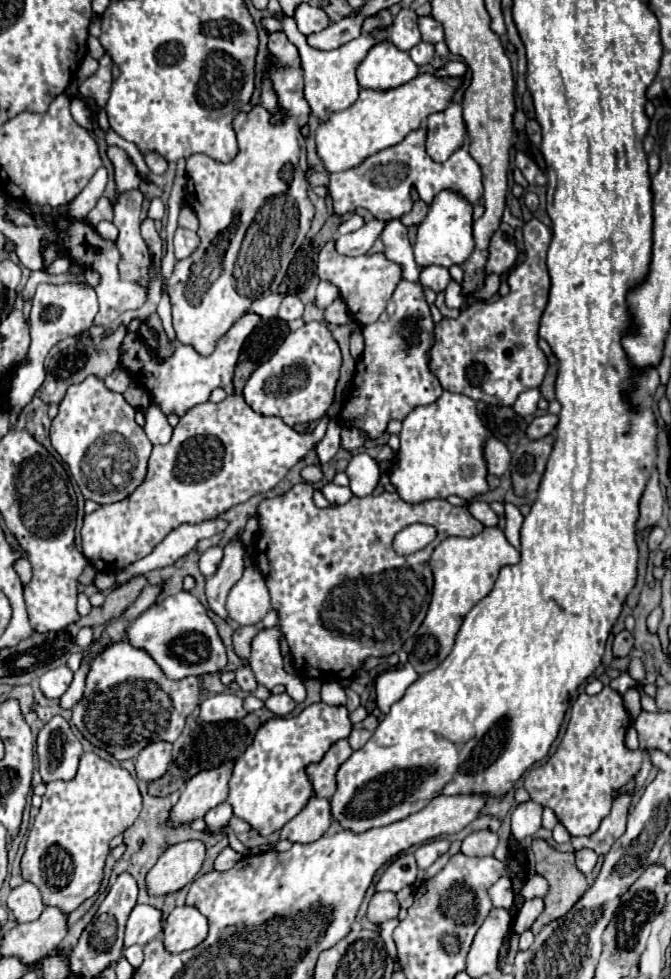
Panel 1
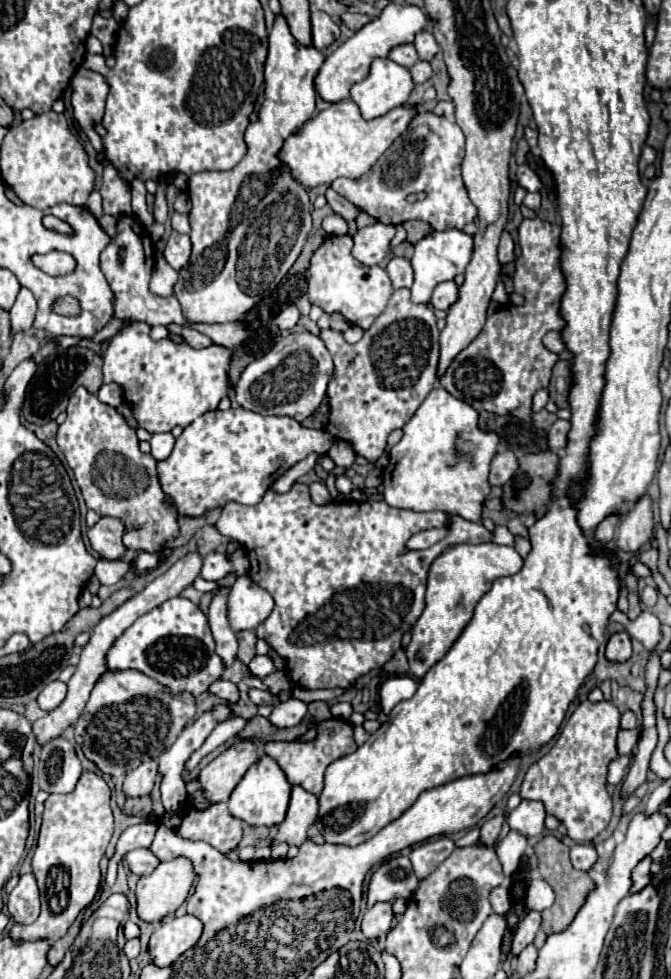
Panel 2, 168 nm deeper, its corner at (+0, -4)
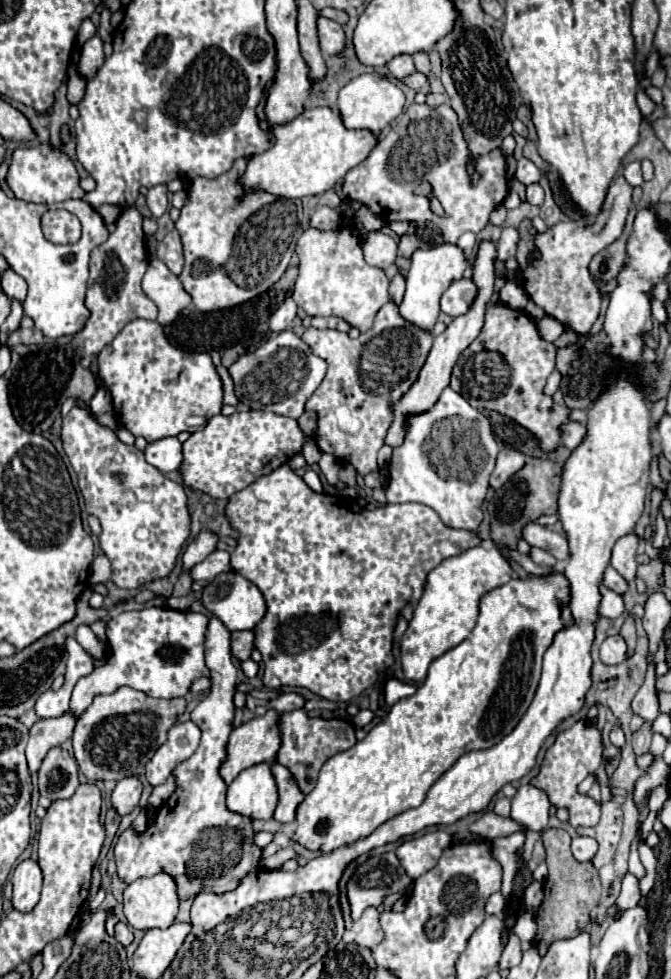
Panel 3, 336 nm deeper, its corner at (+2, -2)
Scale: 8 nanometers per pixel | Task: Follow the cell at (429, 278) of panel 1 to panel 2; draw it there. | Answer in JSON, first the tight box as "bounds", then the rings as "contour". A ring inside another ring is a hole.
{"bounds":[431,280,457,310],"contour":[[[447,280],[435,286],[435,292],[431,296],[431,306],[447,310],[455,300],[457,300],[457,284],[453,280]]]}

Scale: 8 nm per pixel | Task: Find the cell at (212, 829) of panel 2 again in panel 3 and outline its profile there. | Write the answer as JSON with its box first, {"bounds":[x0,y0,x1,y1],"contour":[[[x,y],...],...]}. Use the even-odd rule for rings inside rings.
{"bounds":[115,618,263,900],"contour":[[[217,618],[209,620],[207,642],[205,642],[205,662],[207,662],[207,668],[211,670],[211,690],[209,690],[207,698],[203,698],[191,712],[191,720],[201,730],[201,744],[189,760],[185,760],[173,768],[175,790],[169,796],[169,800],[155,812],[147,830],[143,834],[137,834],[133,828],[127,828],[121,832],[121,836],[115,844],[117,876],[121,882],[131,884],[141,876],[153,876],[153,874],[165,872],[165,874],[173,876],[173,880],[177,882],[179,900],[191,900],[203,890],[213,892],[213,894],[225,894],[229,890],[235,890],[237,882],[245,874],[251,874],[253,870],[259,868],[259,858],[263,852],[263,848],[259,848],[253,842],[253,836],[255,836],[253,826],[251,826],[251,832],[245,830],[247,818],[231,812],[225,806],[227,786],[219,774],[219,768],[221,768],[221,762],[225,762],[225,756],[227,756],[225,748],[229,742],[229,734],[233,730],[233,718],[235,718],[233,696],[235,696],[235,686],[237,686],[237,670],[231,662],[231,632]]]}

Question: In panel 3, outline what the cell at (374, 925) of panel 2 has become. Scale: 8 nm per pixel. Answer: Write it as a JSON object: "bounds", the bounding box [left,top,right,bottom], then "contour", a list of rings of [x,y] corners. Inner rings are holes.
{"bounds":[353,908,385,950],"contour":[[[367,908],[363,916],[353,924],[353,932],[355,932],[355,944],[361,948],[373,950],[373,946],[381,944],[385,932],[379,926],[379,912],[375,908]]]}

